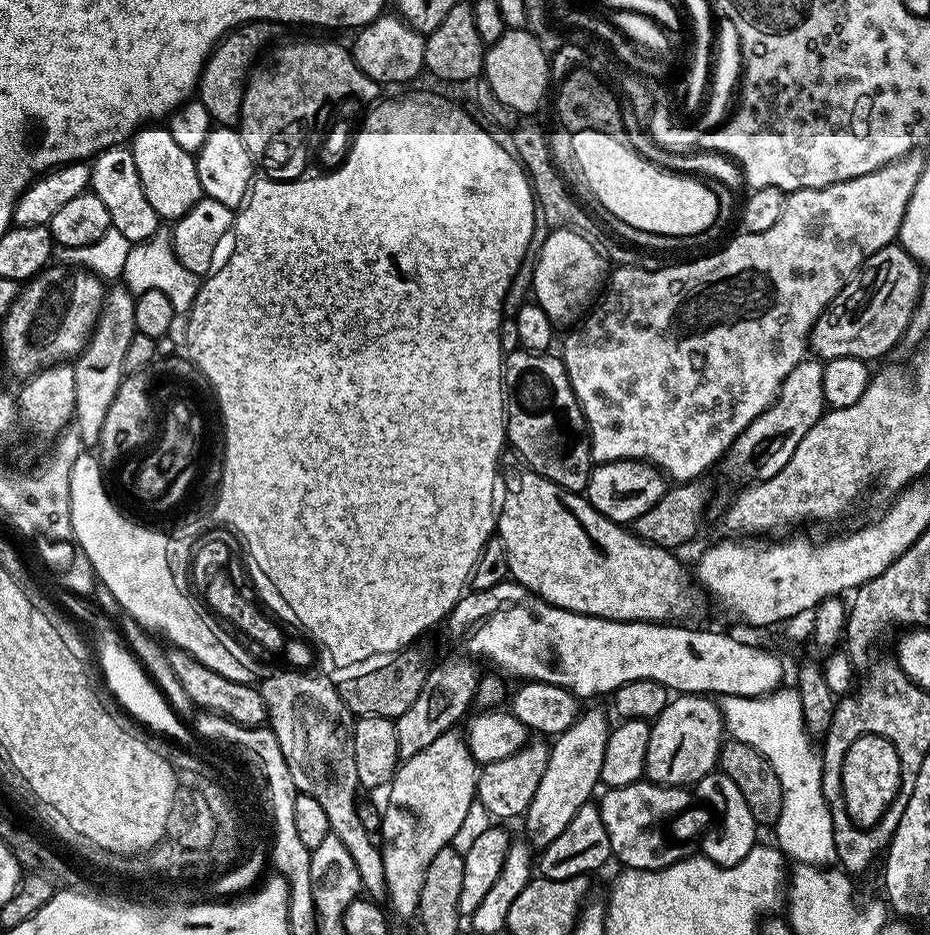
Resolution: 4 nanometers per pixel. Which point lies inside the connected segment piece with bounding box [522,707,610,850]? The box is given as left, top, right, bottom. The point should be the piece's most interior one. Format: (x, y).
(574, 766)

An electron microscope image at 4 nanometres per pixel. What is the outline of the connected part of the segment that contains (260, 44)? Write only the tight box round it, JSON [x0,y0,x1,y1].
[198,20,277,125]

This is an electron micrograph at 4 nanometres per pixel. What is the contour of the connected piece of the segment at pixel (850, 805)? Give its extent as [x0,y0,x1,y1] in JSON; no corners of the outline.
[842,734,902,828]

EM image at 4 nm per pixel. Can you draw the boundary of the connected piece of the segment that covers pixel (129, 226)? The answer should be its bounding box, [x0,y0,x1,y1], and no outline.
[89,147,160,243]

